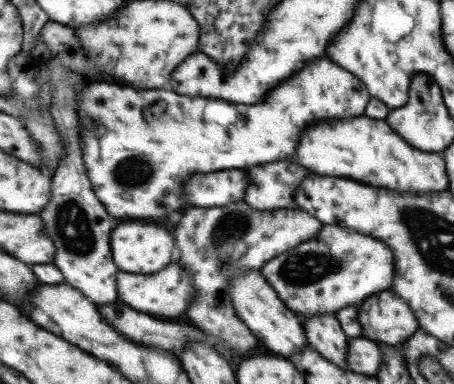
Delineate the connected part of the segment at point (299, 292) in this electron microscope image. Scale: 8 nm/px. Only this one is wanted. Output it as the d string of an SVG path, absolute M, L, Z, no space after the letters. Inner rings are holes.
M324 225L315 239L306 240L296 249L282 253L274 260L268 261L261 269L267 280L275 286L286 305L304 317L312 315L334 315L344 306L358 305L366 297L389 289L394 277L394 256L392 250L384 242L358 232L353 229L344 229L336 225Z

